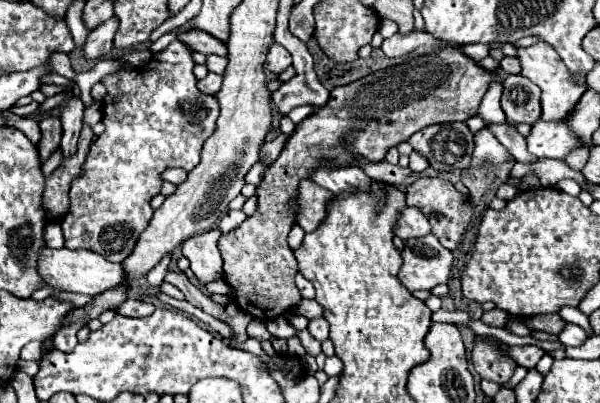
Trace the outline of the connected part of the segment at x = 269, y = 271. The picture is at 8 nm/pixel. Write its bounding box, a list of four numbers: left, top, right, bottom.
[218,49,502,321]

